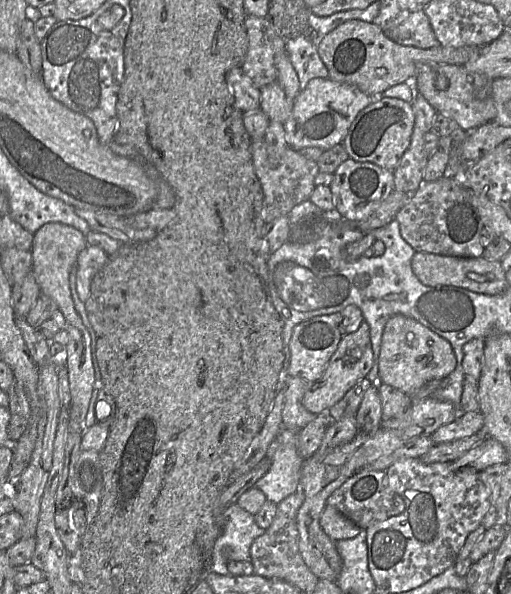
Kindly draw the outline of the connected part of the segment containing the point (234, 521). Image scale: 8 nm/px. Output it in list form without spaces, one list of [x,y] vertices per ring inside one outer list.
[[[236,503],[228,505],[222,517],[221,535],[214,546],[225,547],[226,565],[230,561],[251,561],[251,545],[266,529],[259,527],[255,516]]]

